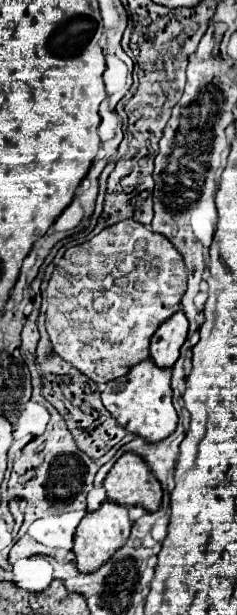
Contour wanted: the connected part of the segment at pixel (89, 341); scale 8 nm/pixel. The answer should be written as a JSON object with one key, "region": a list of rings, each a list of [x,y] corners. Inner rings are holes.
{"region":[[[120,220],[118,224],[112,224],[108,228],[104,228],[100,234],[96,234],[94,238],[78,244],[78,246],[72,246],[64,252],[64,256],[60,258],[58,266],[54,268],[54,274],[48,282],[48,288],[46,288],[46,302],[48,302],[48,308],[46,308],[46,330],[48,330],[48,336],[50,336],[50,342],[54,346],[54,352],[64,358],[66,362],[70,362],[74,368],[78,368],[84,376],[88,376],[90,380],[94,380],[96,384],[106,384],[110,380],[116,380],[120,376],[124,376],[128,372],[128,368],[132,368],[134,364],[138,364],[140,360],[148,358],[148,346],[150,346],[150,338],[152,334],[156,332],[156,328],[168,320],[174,312],[178,312],[178,306],[180,306],[180,298],[184,296],[186,292],[186,268],[184,268],[184,258],[182,254],[176,250],[176,246],[172,246],[172,242],[168,238],[164,238],[162,234],[158,232],[152,232],[148,226],[136,222],[136,220]]]}

